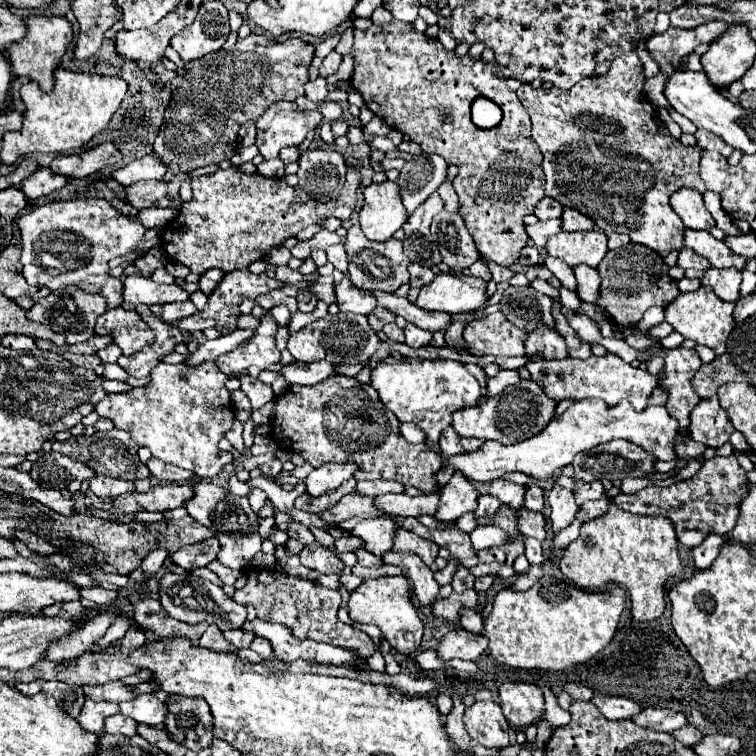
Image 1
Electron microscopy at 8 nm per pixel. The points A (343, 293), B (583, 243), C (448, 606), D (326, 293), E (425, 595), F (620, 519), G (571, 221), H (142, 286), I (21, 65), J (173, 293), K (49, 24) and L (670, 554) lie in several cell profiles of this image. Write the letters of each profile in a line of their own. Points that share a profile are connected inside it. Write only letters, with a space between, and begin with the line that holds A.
A
B
C
D
E
F L
G
H J
I K

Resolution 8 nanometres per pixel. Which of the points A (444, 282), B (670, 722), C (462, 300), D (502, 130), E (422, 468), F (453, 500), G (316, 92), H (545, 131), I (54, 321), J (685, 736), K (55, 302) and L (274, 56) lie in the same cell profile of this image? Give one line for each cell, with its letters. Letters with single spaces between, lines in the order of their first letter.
A C
B
D
E
F
G
H
I K
J
L

